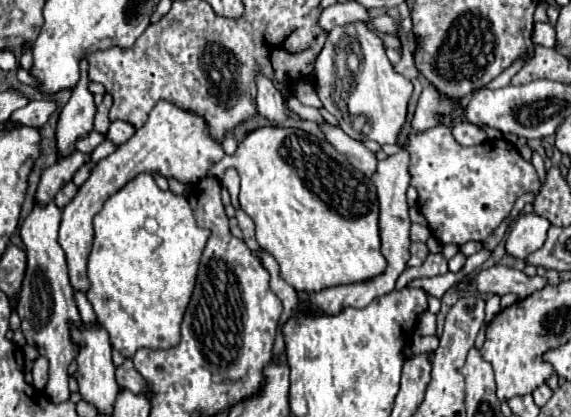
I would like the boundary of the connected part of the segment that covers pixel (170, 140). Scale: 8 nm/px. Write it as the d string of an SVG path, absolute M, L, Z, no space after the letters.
M160 100L154 110L150 112L148 122L136 130L134 138L130 142L124 142L118 146L118 150L104 160L96 164L90 178L84 182L84 186L78 190L76 198L62 210L62 228L58 234L58 244L62 246L68 262L68 276L70 284L76 292L88 292L90 282L86 276L86 264L92 250L94 240L94 214L104 206L104 202L118 192L126 182L130 182L134 176L142 172L160 172L162 176L170 178L174 176L180 182L200 182L206 172L224 156L222 144L218 144L206 120L190 110L184 110L168 100Z

